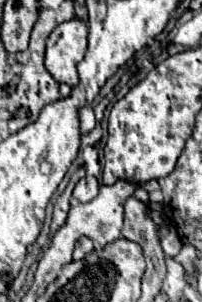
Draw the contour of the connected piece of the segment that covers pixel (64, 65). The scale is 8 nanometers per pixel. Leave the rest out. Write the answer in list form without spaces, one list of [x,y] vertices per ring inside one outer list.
[[[73,17],[53,29],[47,39],[45,67],[55,81],[67,83],[71,87],[79,83],[75,65],[87,51],[87,33],[89,25],[79,17]]]

